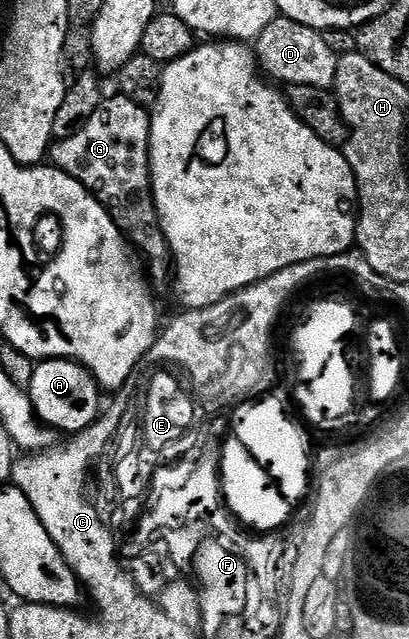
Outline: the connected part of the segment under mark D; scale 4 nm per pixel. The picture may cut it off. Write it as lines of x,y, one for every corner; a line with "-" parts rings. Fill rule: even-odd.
277,17
259,34
259,38
254,40
253,51
257,56
258,66
272,80
280,79
283,85
334,88
338,58
333,53
333,49
325,45
323,32
315,31
309,25
301,25
292,19

